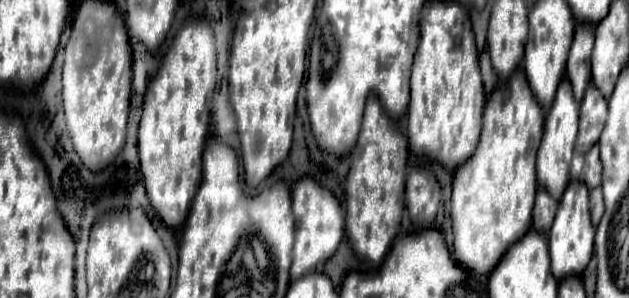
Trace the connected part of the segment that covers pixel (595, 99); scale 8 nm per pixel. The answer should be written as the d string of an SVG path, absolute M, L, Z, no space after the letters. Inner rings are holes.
M591 82L585 92L585 98L581 102L579 136L577 136L577 144L575 144L575 150L579 154L589 152L589 148L599 142L605 120L607 120L607 100L603 100L599 90Z

